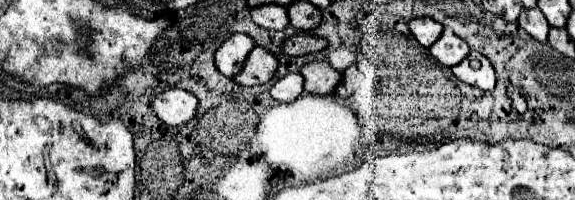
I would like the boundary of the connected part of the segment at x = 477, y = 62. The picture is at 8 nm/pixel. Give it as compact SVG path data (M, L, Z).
M471 51L459 65L453 67L453 73L463 83L479 87L483 91L493 91L495 87L495 69L479 51Z

